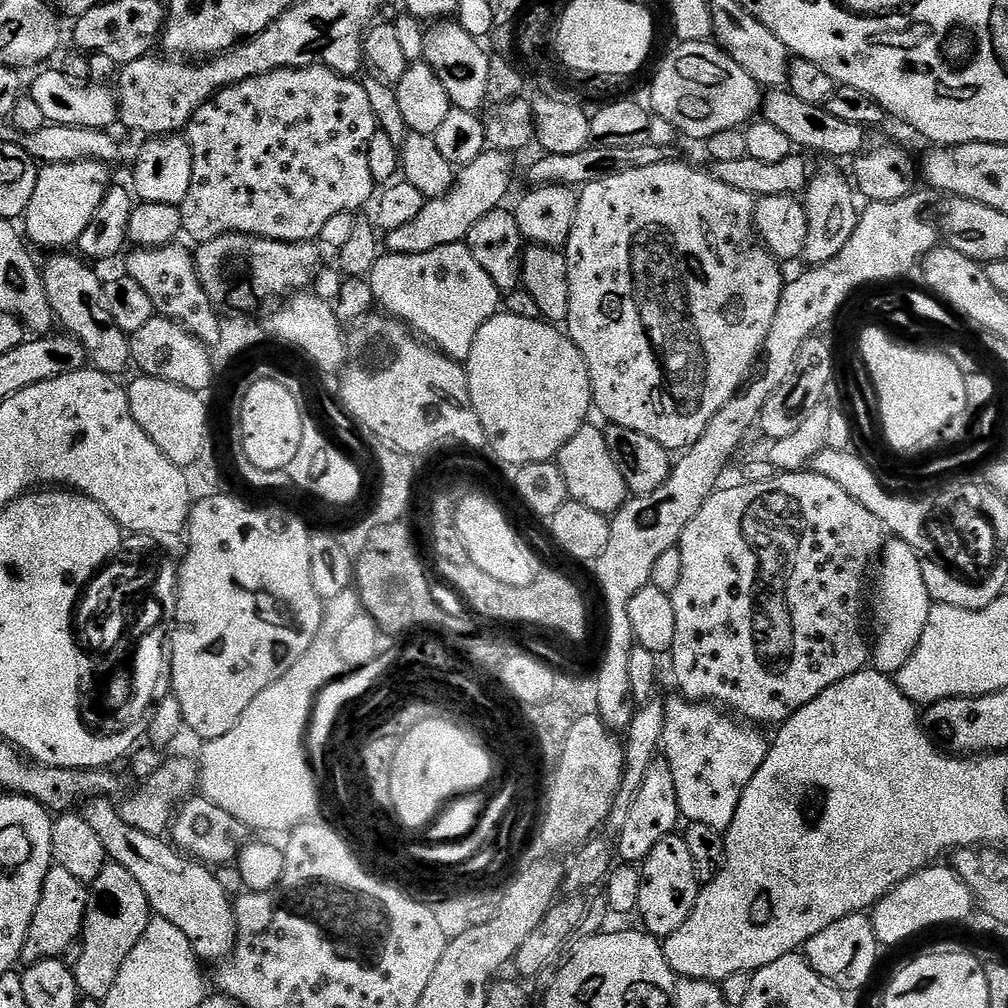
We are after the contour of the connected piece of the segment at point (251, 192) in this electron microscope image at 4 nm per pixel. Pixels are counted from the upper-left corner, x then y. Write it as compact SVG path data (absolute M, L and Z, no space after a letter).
M315 64L309 68L278 68L273 72L266 72L261 76L254 76L252 78L246 78L242 82L232 84L228 88L222 88L207 104L201 105L199 109L192 115L192 121L188 123L186 129L186 139L190 150L194 154L194 178L190 178L190 190L186 193L186 198L178 205L181 214L181 226L183 235L189 236L190 239L196 240L195 242L203 242L206 240L213 240L219 236L225 236L231 232L241 232L247 236L261 236L267 240L281 240L287 244L302 244L305 242L312 242L317 239L322 230L322 226L326 226L326 222L329 218L334 218L334 214L342 214L343 212L351 212L353 214L359 213L360 208L363 209L367 205L368 201L372 199L374 195L374 181L370 174L370 166L366 162L365 150L368 148L370 138L374 133L378 131L376 127L376 119L374 118L374 110L370 110L370 98L366 98L366 90L363 83L359 79L349 78L347 76L340 76L332 68L323 68L320 64Z

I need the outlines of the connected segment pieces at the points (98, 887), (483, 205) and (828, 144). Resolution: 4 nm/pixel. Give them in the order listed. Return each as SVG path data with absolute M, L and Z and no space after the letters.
M111 862L105 864L102 874L98 874L98 878L94 878L90 886L82 943L79 945L80 957L74 963L76 987L81 997L101 1002L107 998L114 986L114 978L118 978L118 970L122 970L122 962L130 958L130 950L134 950L134 946L138 946L138 938L146 934L146 926L153 915L146 894L142 894L142 886L138 886L138 881L131 876L130 870Z
M486 150L478 154L478 158L463 165L455 173L454 183L448 191L425 199L422 210L418 210L418 214L410 218L406 226L398 226L398 230L387 233L387 251L422 254L438 246L450 246L467 241L468 231L476 221L505 203L503 200L512 188L512 160L513 157L507 152Z
M787 87L774 88L763 93L762 118L770 122L770 126L784 131L786 138L790 138L790 142L797 149L805 148L800 149L805 153L817 152L820 156L855 158L865 151L869 143L869 133L865 128L842 118L834 118L834 114L830 114L827 107L802 102L802 98L798 98L798 94L794 94Z

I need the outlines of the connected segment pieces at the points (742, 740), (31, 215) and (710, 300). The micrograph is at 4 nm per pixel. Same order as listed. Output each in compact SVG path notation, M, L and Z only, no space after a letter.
M673 694L663 703L665 728L662 756L670 762L670 774L674 774L680 815L685 821L714 826L714 830L727 833L734 822L738 802L742 802L742 794L746 786L750 786L750 778L758 774L766 758L769 737L764 737L759 727L748 722L741 723L712 702L693 702Z
M95 159L43 165L22 218L27 239L33 245L52 248L48 250L64 250L67 244L75 245L111 185L109 170L107 163Z
M679 159L667 160L658 166L642 166L642 170L605 174L600 180L583 185L578 192L574 226L562 252L568 261L569 276L566 335L574 342L574 346L578 346L586 362L595 411L600 411L608 424L626 426L626 430L638 430L638 434L654 438L654 442L669 450L683 450L698 442L710 418L714 418L714 414L718 414L718 410L722 410L722 406L730 402L732 395L744 387L758 357L763 353L764 339L770 332L770 322L774 320L785 285L776 257L756 235L754 197L742 194L742 190L734 190L734 186L726 186L726 182L718 182L718 178L714 178L711 171L704 169L703 172L692 164L680 163Z

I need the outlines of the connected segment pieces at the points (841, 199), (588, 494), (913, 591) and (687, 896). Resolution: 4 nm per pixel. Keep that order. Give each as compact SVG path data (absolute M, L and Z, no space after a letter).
M824 168L809 179L807 188L802 193L802 203L806 214L806 246L803 261L805 265L815 266L830 262L837 256L842 246L850 242L850 234L854 234L860 212L856 208L857 193L850 183L849 177L832 168Z
M592 422L583 424L578 434L574 434L574 438L570 438L566 446L562 446L554 462L560 468L569 497L577 504L590 506L590 510L614 514L630 499L628 487L618 465L614 463L614 458L610 458L603 427L595 428Z
M892 538L885 543L882 549L882 559L879 561L880 564L880 605L876 608L876 640L874 636L874 643L870 648L870 660L874 665L875 671L882 672L886 676L895 677L897 672L902 670L902 666L906 666L906 662L910 662L910 654L914 654L914 650L918 646L918 642L922 638L922 630L926 630L926 622L930 618L930 610L932 609L932 599L930 594L926 590L926 581L922 578L922 566L920 565L922 557L919 552L916 552L906 542Z
M673 834L662 838L650 850L650 854L642 862L641 889L635 911L640 914L643 931L649 936L663 938L674 934L686 918L696 908L696 899L702 887L694 870L694 858L690 858L690 849L686 846L683 835Z

